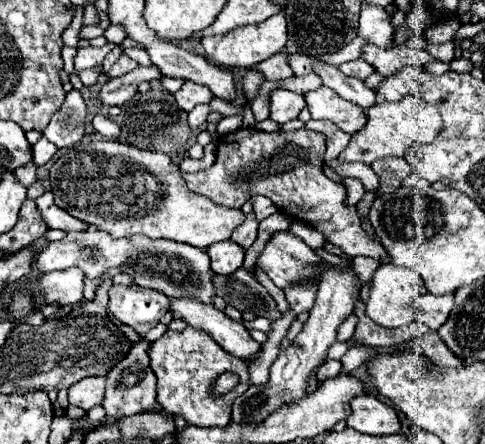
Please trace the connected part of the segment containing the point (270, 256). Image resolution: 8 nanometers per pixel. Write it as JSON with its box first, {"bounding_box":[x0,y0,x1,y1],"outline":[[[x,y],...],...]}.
{"bounding_box":[254,232,324,288],"outline":[[[276,232],[264,244],[254,266],[256,270],[266,272],[278,288],[286,288],[288,284],[306,280],[312,274],[308,270],[312,262],[320,264],[320,272],[324,270],[324,262],[300,238],[290,232]]]}

